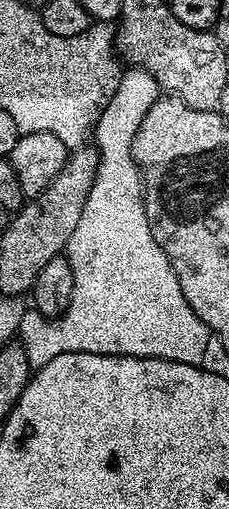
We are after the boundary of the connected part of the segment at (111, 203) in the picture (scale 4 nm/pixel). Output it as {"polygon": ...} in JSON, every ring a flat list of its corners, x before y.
{"polygon":[[142,67,124,68,119,74,117,91,113,95,113,99,109,99,105,111,101,111,101,115,97,119,93,130,93,148,99,153,97,175,93,179,93,187,89,191,89,199,85,199,85,211,81,211,81,219,77,219,77,227,73,230,73,235,69,235,69,243,65,250,66,259,73,267,73,299,62,317,52,319,42,315,25,315,19,324,17,341,18,344,25,347,25,355,29,355,32,370,45,367,45,363,49,363,49,359,57,359,57,355,65,355,66,353,100,353,101,355,117,355,118,357,156,357,157,359,169,359,177,363,189,363,197,366,202,366,206,362,203,360,207,357,207,344,213,341,213,334,208,329,207,324,193,311,193,307,189,307,189,303,181,291,181,283,177,279,165,251,157,243,157,239,153,239,143,202,143,177,139,173,139,168,133,157,133,139,137,139,137,131,141,127,141,121,145,119,145,115,149,115,149,107,153,107,153,103,160,96,159,84,153,79,153,75,149,75,147,69]]}

